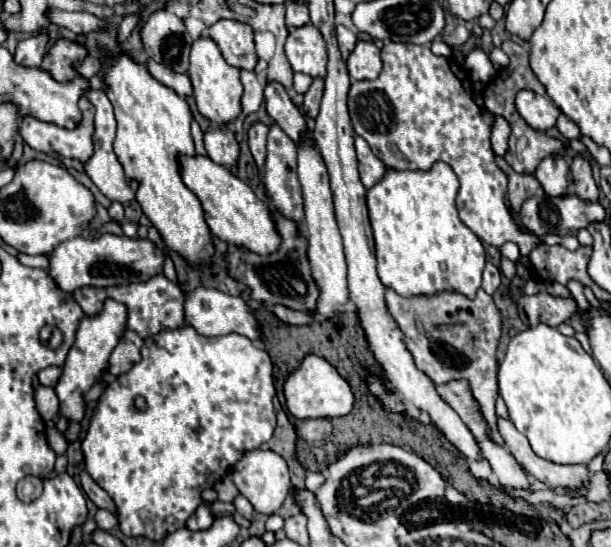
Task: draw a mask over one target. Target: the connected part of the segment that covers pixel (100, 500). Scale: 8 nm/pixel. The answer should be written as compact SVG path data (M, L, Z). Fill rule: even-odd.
M82 472L80 480L82 480L82 490L88 494L88 498L90 498L98 508L106 508L106 510L110 510L110 512L116 512L114 500L90 478L88 472Z

